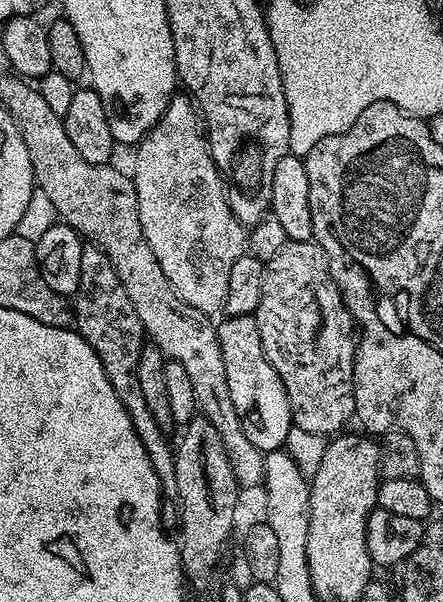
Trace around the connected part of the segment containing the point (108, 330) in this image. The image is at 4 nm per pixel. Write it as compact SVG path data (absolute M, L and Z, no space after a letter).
M90 242L84 243L81 250L80 282L73 295L73 328L101 358L101 366L105 370L105 378L109 378L109 386L121 398L121 406L129 414L133 422L133 430L137 430L137 438L141 438L141 446L145 446L145 454L149 454L149 462L153 462L153 470L157 474L160 485L171 486L175 482L175 448L167 441L168 433L160 428L153 418L145 398L141 395L141 386L137 382L137 358L141 358L141 350L145 343L145 333L141 326L141 318L137 318L137 310L133 310L133 302L129 302L129 294L125 286L121 286L121 278L117 278L117 270L113 270L113 262L101 250L99 245Z

